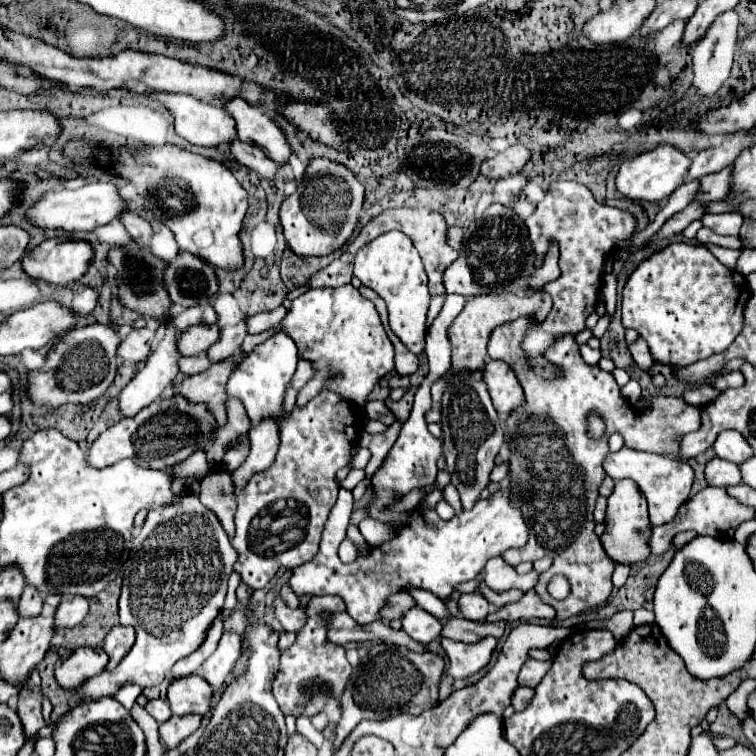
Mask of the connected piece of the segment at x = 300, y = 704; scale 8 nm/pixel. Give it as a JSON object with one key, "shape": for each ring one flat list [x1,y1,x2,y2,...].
{"shape":[[317,596,307,604,309,620,297,632,297,640,281,650,279,654,279,672,273,682,273,696,281,708,283,714,291,716,315,716,325,708,327,698,335,696,339,698,345,690,345,684,351,674,351,666,345,658,345,648,337,646,327,640,327,624,323,618,319,618,319,612,343,612,345,602,341,596]]}

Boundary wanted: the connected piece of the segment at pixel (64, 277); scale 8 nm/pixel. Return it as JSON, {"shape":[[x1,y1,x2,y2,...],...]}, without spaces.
{"shape":[[61,236,61,238,53,238,53,240,47,240,47,242,35,246,31,250,31,254,21,260,21,266,23,266,23,272,27,276,31,276,33,280,43,280,43,282,55,284,55,286,67,286,69,282,81,278,87,272,87,264,91,258,93,258,93,248,87,242,67,240]]}

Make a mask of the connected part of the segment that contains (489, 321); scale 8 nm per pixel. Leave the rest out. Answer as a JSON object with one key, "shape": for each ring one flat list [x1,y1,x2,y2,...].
{"shape":[[545,292,531,294,531,296,517,296,517,294,483,294,483,296,471,296,461,310,461,314,451,322,449,326,449,342,451,342,451,364,455,370,481,370,485,366,487,356,487,340,493,328,513,322,519,316,537,316,537,320,543,320,549,314,551,300,545,296]]}

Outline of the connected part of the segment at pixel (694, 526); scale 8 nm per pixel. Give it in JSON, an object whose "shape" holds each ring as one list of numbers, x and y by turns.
{"shape":[[707,486,703,488,701,492,697,492,693,498,689,498,677,512,675,520,671,520,669,524,663,524,663,526,653,526,651,532,651,550,653,554,661,556,667,552,669,548,669,540,677,534,677,532,683,532,683,530,693,530,701,536,715,536,715,538,721,538,721,540,727,540,727,534,729,534,729,540,733,538,733,532,735,528,745,522,745,520,751,520,755,514,753,508,745,508,743,504,737,504,737,500,733,500,725,488,713,488,713,486]]}

